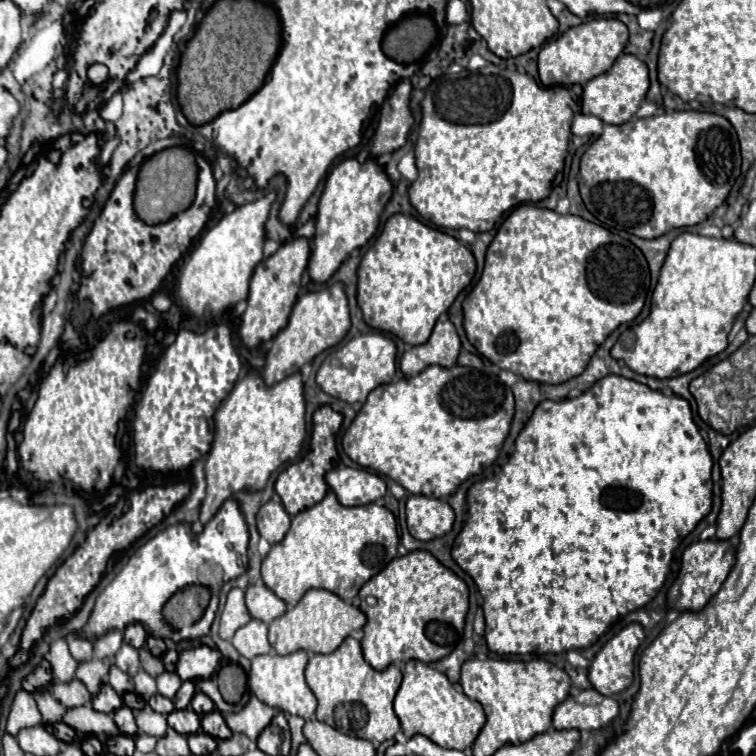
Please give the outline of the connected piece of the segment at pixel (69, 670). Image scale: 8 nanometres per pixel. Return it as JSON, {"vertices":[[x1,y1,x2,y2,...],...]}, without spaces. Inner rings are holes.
{"vertices":[[58,639,56,643,52,643,50,653,48,653,46,659,48,659,50,665,52,665,54,681,58,681,58,683,70,683,70,681,76,677,78,663,76,663,74,657,70,655,68,643,66,643,64,639]]}

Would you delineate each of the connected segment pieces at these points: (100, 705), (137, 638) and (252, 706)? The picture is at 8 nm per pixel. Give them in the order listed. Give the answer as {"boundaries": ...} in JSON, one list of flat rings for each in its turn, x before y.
{"boundaries":[[[104,683,100,693,92,699,92,707,100,713,114,713,116,709,122,707,122,697,116,695,116,691,112,691,112,687,108,687,108,683]],[[136,623,136,625,130,625,130,627,126,627,124,629,124,641,128,643,128,645,132,645,134,649,142,649,144,647,144,643,146,643,146,631,144,631,144,627,140,625,140,623]],[[250,697,248,705,232,715,226,715,226,723,234,733,244,733,250,741,256,741,258,735,270,725,276,709,260,703,256,697]]]}

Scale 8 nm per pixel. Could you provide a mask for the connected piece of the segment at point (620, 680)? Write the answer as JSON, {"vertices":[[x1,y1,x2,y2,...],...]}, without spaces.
{"vertices":[[630,623,596,653,588,669,588,679,598,693,616,695,632,683,634,655,642,641,644,627]]}

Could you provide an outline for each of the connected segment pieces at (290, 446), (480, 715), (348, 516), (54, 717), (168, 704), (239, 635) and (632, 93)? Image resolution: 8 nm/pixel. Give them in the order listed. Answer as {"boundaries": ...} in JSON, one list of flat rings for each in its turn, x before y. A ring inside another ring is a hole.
{"boundaries":[[[250,371,244,379,240,379,234,385,232,393,224,399,224,403,214,413,214,441,204,465,206,497,200,505,200,523,206,525,220,509,220,505,234,493,262,491,270,475,276,469,280,469,286,461,292,461,298,455,304,437,306,437,306,425,304,425,304,395,302,395,300,373,294,373,272,387,266,387,262,377,256,371]],[[408,661,404,669,402,685,394,699,394,711,400,719,404,735,410,739,412,735,420,733,428,739,432,739,436,745,446,749,458,749,464,751,474,743,478,737,486,717,484,709,478,701,466,697,464,693,458,693,452,683,446,679,444,673,428,667,422,661]],[[330,491,320,503,292,517,292,525,286,537,278,545,272,545,270,553,262,561,262,581,288,607,294,607,308,589,326,589,336,593,344,601,352,601,358,595,360,587,370,577,380,573,396,557,396,549,398,549,396,521,386,507,376,503,368,503,362,507,344,507,338,503,336,495]],[[48,689,36,691,34,697,36,697,36,703,38,703,38,707,40,707,40,713,42,713,42,719,44,719,46,725,60,723,60,721,64,719,66,709,60,707,60,703,56,703,56,699,52,699,52,695,50,695]],[[154,695,148,705,156,711,156,713,162,713,162,715,170,715,174,711,174,703,170,699,164,699,162,695]],[[252,619,250,623,246,623,236,631,236,635,232,637,232,645,246,659,254,659,256,655,272,651,266,635,268,635,268,625]],[[620,55,616,63,602,75,590,79,584,85,582,93,582,113,594,115,610,125,622,125,626,123,638,109,638,105,644,101,644,95,650,87,648,81,648,67,644,61,640,61,636,55]]]}

